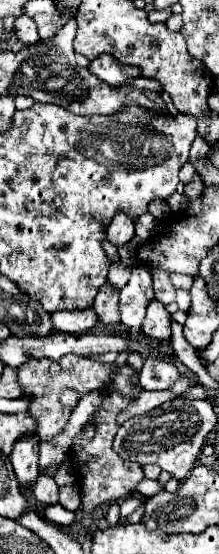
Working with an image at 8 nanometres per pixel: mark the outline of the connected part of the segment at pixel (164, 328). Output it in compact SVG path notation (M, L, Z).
M152 300L148 304L148 310L146 310L146 318L142 322L142 330L148 334L148 336L154 336L154 338L168 338L170 336L170 314L168 310L164 308L164 304L160 304L158 300Z

